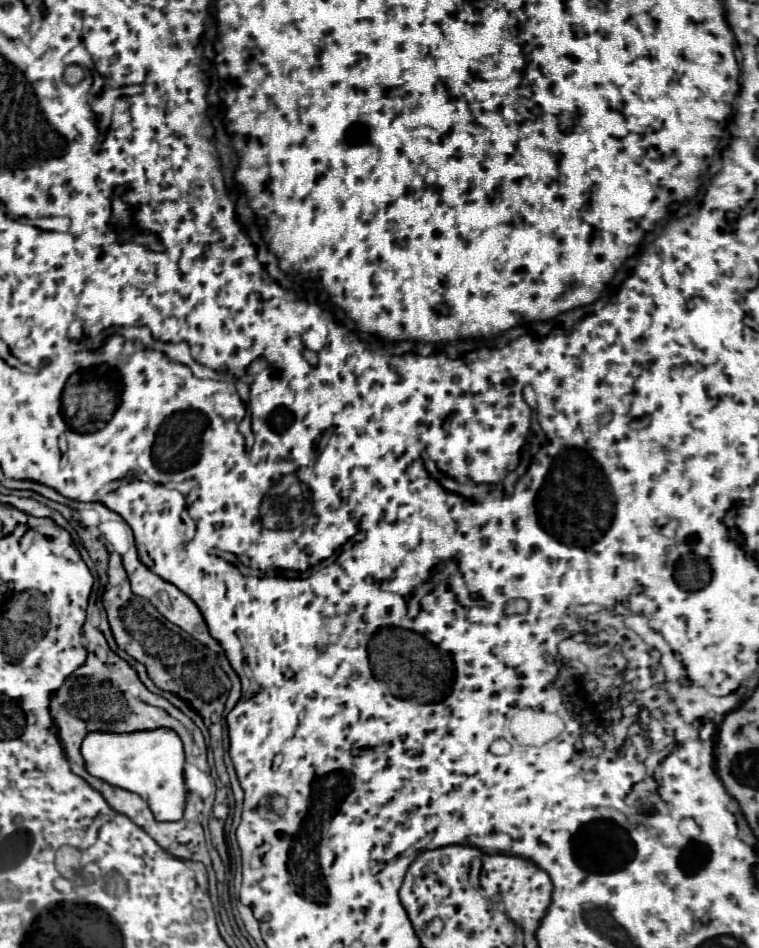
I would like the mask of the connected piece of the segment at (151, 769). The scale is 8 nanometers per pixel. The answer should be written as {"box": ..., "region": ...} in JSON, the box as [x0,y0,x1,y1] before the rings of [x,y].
{"box":[81,727,187,821],"region":[[[165,727],[151,729],[151,731],[131,731],[131,733],[103,733],[103,735],[87,735],[81,745],[81,755],[85,761],[85,769],[89,775],[109,783],[109,785],[121,785],[123,789],[137,793],[149,805],[157,820],[178,821],[183,817],[185,803],[187,803],[187,787],[183,781],[183,743],[179,735],[171,733]]]}

